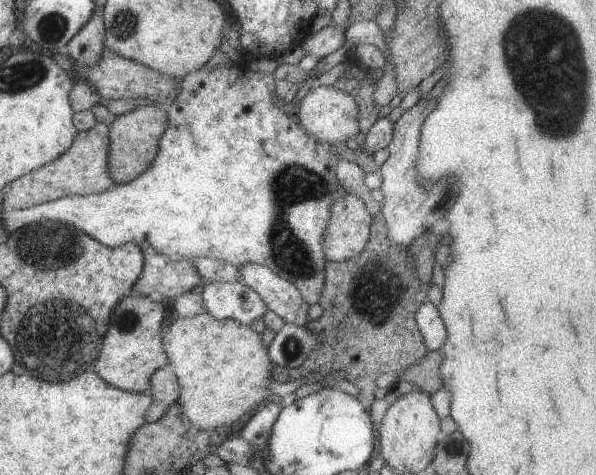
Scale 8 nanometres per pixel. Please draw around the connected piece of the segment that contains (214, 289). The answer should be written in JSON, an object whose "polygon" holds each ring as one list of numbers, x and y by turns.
{"polygon":[[239,281,203,282,197,289,205,312,217,319,232,319,249,325,268,311,262,298]]}

